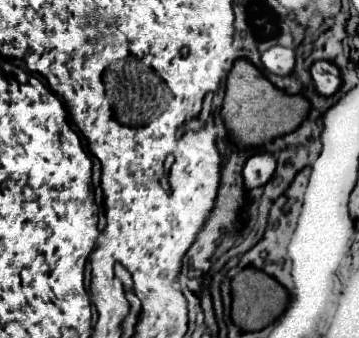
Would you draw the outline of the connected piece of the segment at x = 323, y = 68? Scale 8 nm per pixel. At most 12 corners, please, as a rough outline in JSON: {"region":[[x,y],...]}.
{"region":[[327,60],[311,66],[319,94],[333,96],[341,88],[339,66]]}

